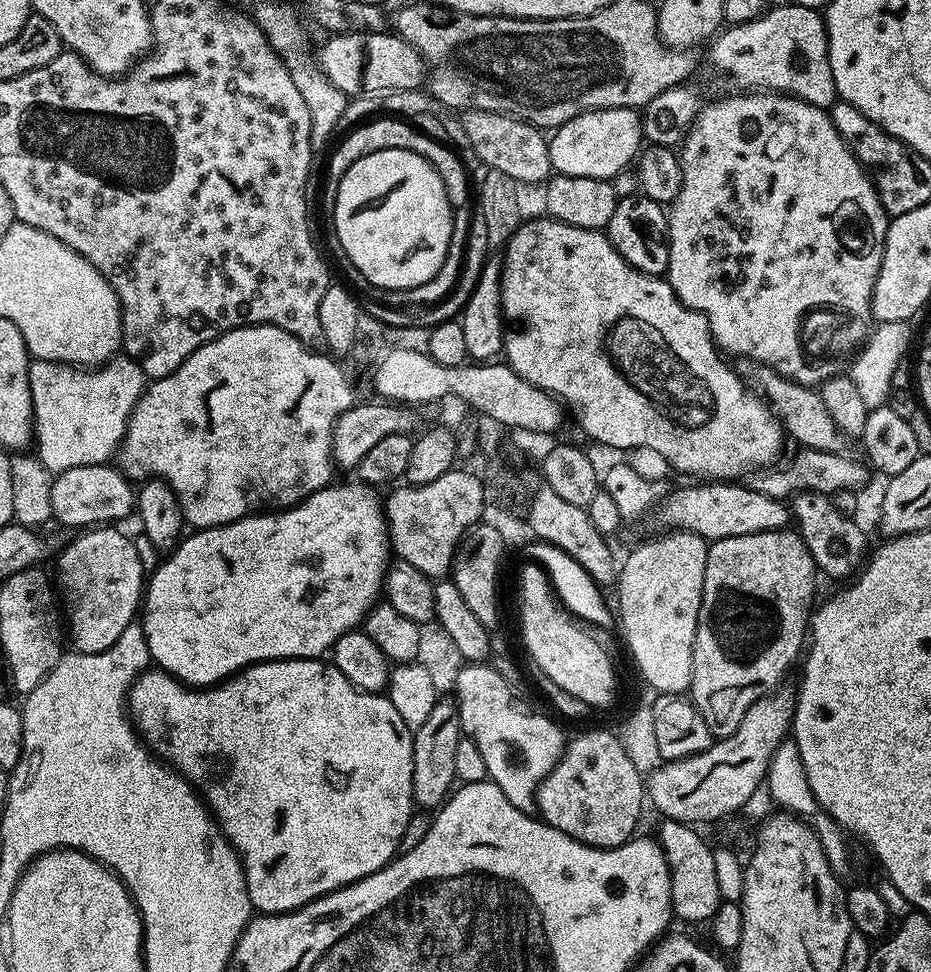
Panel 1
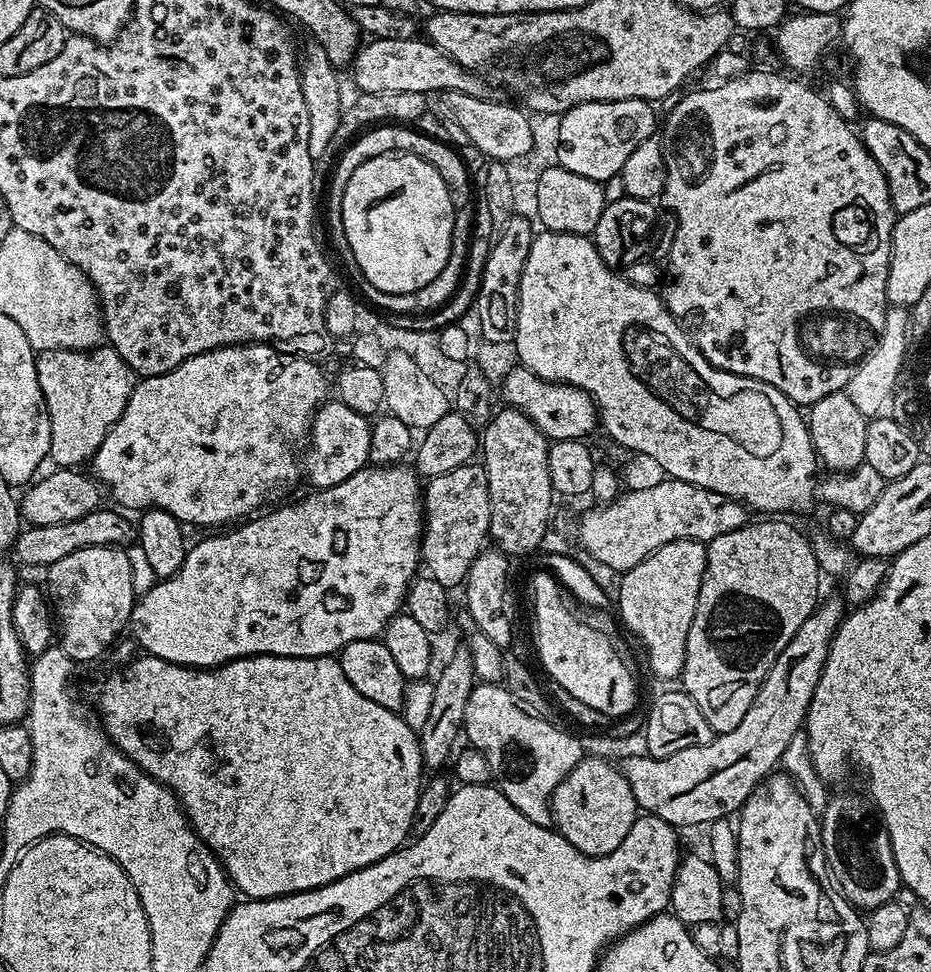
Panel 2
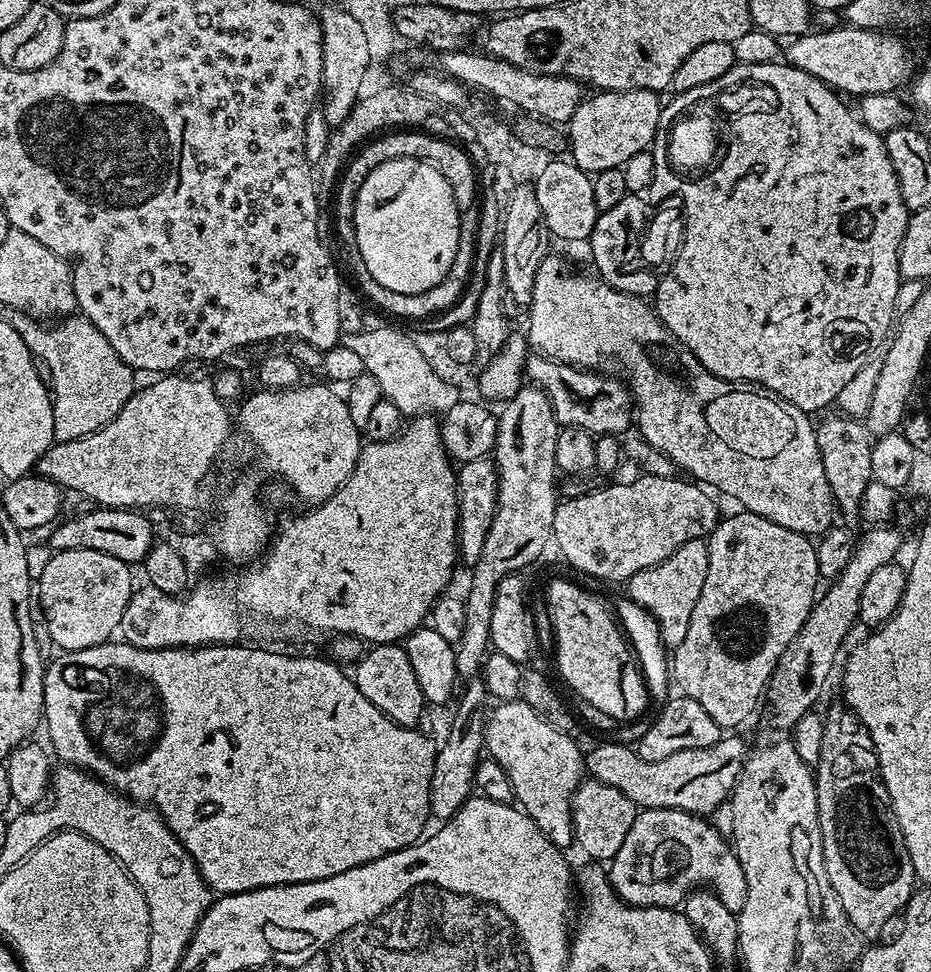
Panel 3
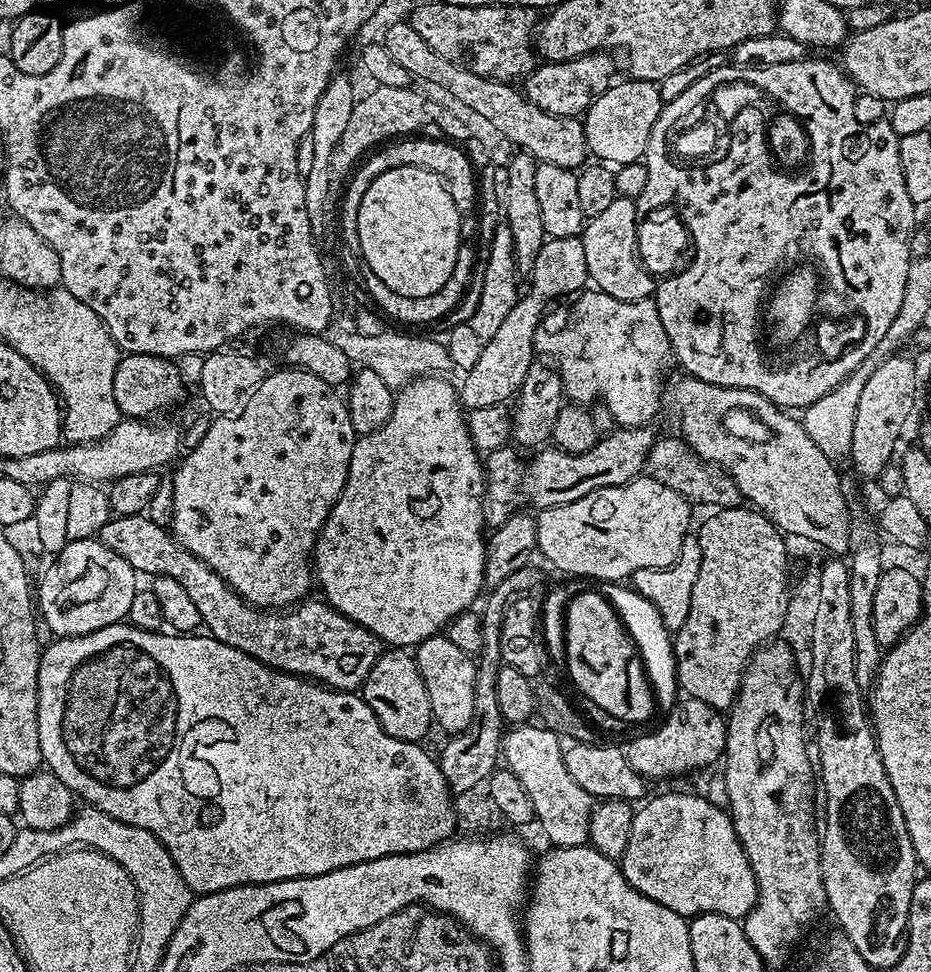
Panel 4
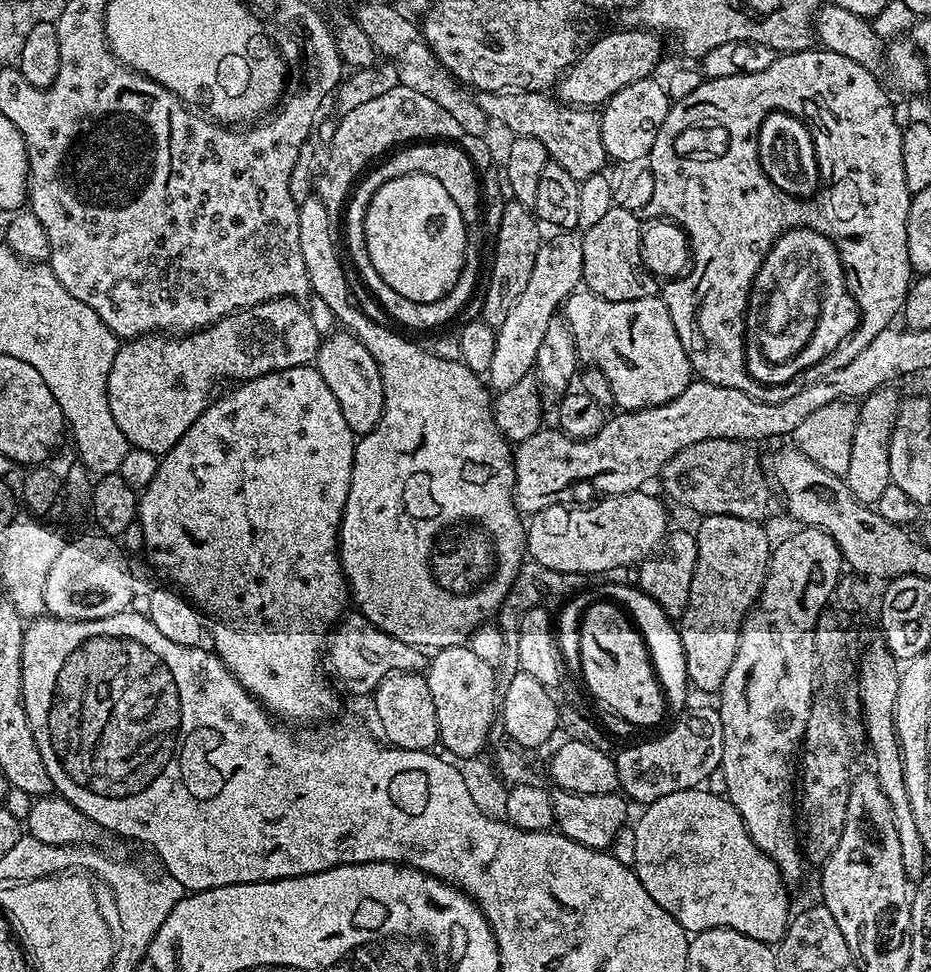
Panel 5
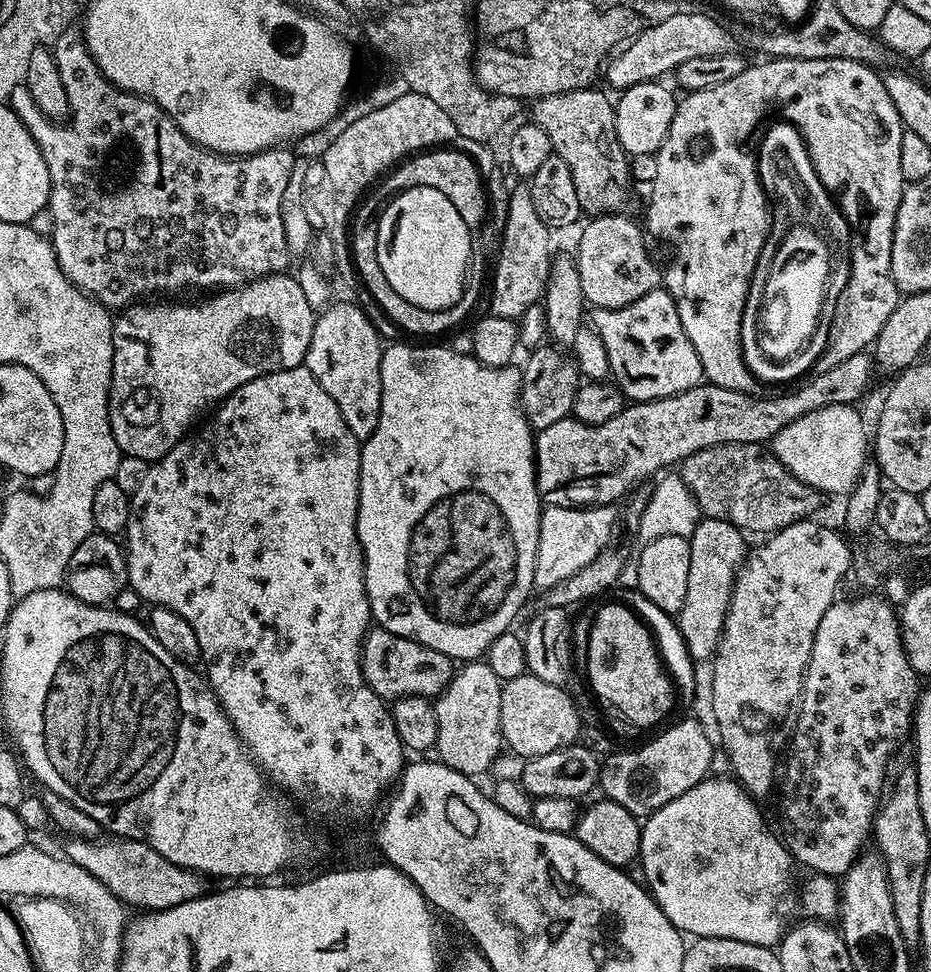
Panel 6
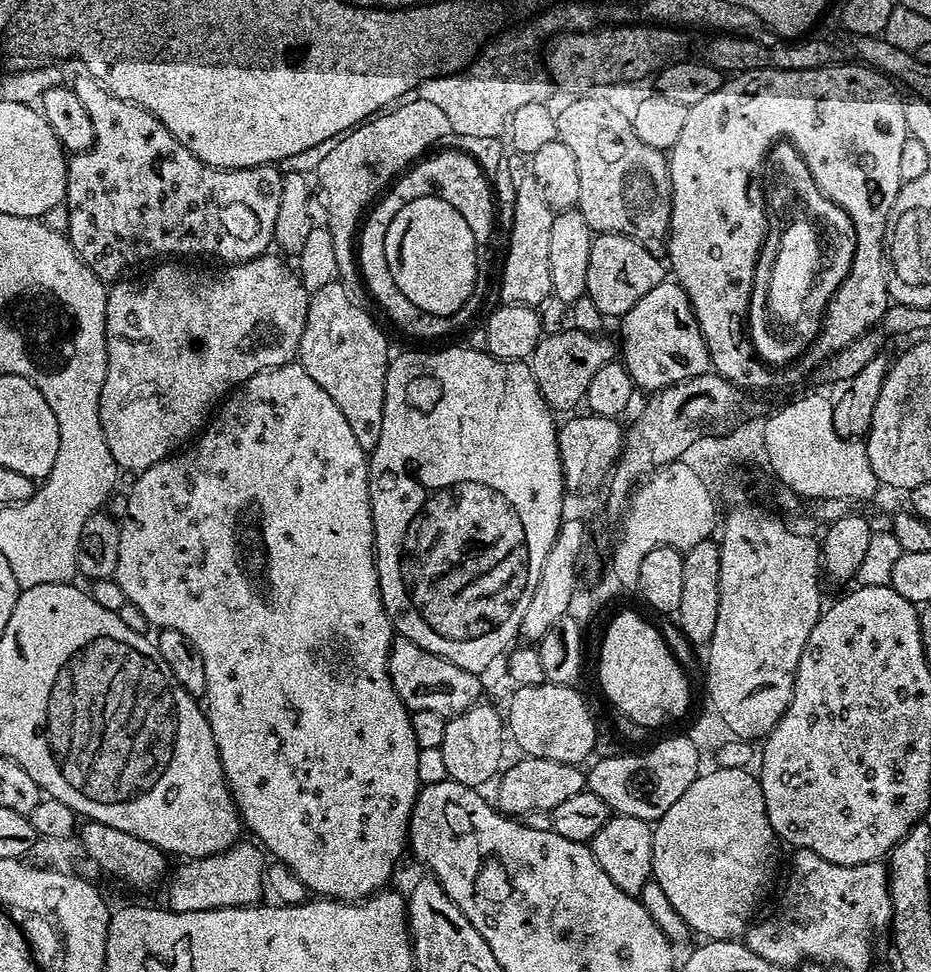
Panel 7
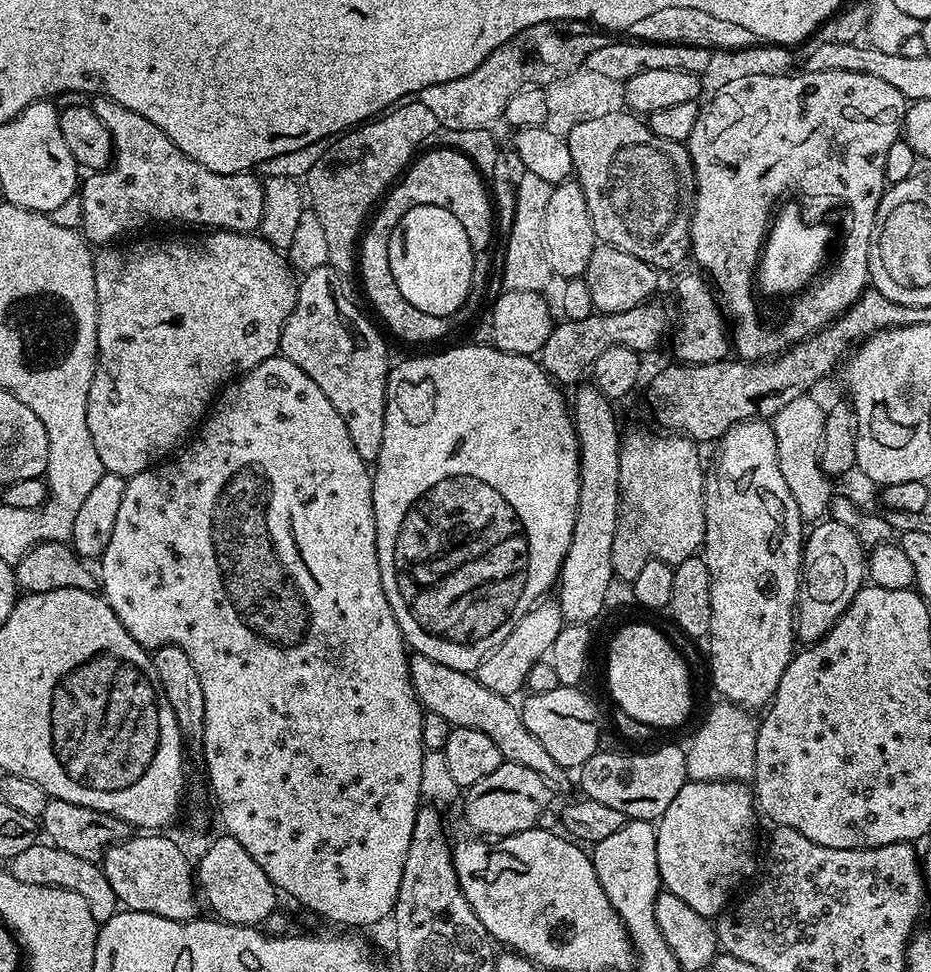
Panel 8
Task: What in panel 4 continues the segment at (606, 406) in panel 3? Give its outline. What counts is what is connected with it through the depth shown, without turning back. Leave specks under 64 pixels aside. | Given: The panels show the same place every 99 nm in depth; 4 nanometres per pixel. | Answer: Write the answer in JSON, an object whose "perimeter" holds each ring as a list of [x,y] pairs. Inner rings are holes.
{"perimeter":[[[589,290],[581,291],[579,295],[575,297],[575,300],[577,299],[576,305],[573,306],[572,313],[568,316],[568,321],[548,340],[549,350],[556,355],[554,367],[562,378],[565,397],[567,397],[571,403],[583,404],[585,406],[591,406],[595,404],[596,401],[605,403],[606,406],[610,408],[610,412],[613,414],[620,428],[643,428],[651,425],[653,423],[651,420],[660,412],[660,404],[662,408],[662,401],[666,396],[666,380],[664,384],[664,375],[668,372],[668,363],[671,365],[674,360],[672,343],[666,334],[666,330],[662,326],[662,318],[658,318],[658,306],[656,305],[656,301],[652,298],[646,300],[619,300],[618,298],[610,298],[610,294],[599,290],[588,291]]]}

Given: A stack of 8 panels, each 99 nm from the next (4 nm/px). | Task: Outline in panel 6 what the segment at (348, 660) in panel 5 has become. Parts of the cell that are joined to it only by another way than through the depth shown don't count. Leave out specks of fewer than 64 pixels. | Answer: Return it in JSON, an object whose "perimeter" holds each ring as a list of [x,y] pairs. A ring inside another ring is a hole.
{"perimeter":[[[379,626],[369,627],[364,638],[364,646],[360,650],[360,665],[364,671],[364,682],[386,702],[395,702],[401,696],[426,696],[435,698],[446,690],[446,686],[454,675],[454,661],[438,650],[430,650],[430,646],[422,646],[422,642],[414,642],[410,638],[402,638],[398,634],[390,634],[390,630]]]}

